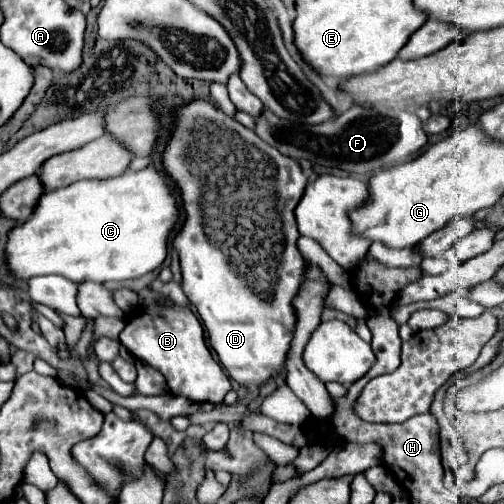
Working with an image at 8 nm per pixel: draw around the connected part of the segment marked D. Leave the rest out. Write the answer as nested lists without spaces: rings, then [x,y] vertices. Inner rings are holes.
[[[192,101],[190,105],[180,107],[176,117],[178,121],[164,153],[164,167],[178,183],[186,209],[186,225],[174,239],[184,277],[182,289],[198,311],[210,335],[210,345],[218,353],[228,377],[242,387],[262,385],[282,371],[294,339],[298,319],[292,299],[298,295],[306,273],[306,261],[296,247],[300,235],[294,207],[298,205],[308,179],[298,161],[282,155],[278,149],[264,143],[252,129],[226,117],[208,101]]]

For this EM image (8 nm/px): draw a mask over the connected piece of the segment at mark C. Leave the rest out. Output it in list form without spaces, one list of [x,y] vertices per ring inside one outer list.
[[[144,167],[140,171],[126,171],[124,175],[110,179],[84,179],[64,189],[46,191],[32,213],[32,217],[16,225],[6,243],[6,261],[10,271],[28,281],[36,275],[62,275],[70,281],[84,283],[112,283],[142,277],[154,271],[166,257],[166,241],[180,217],[174,187],[166,173],[156,167]]]

